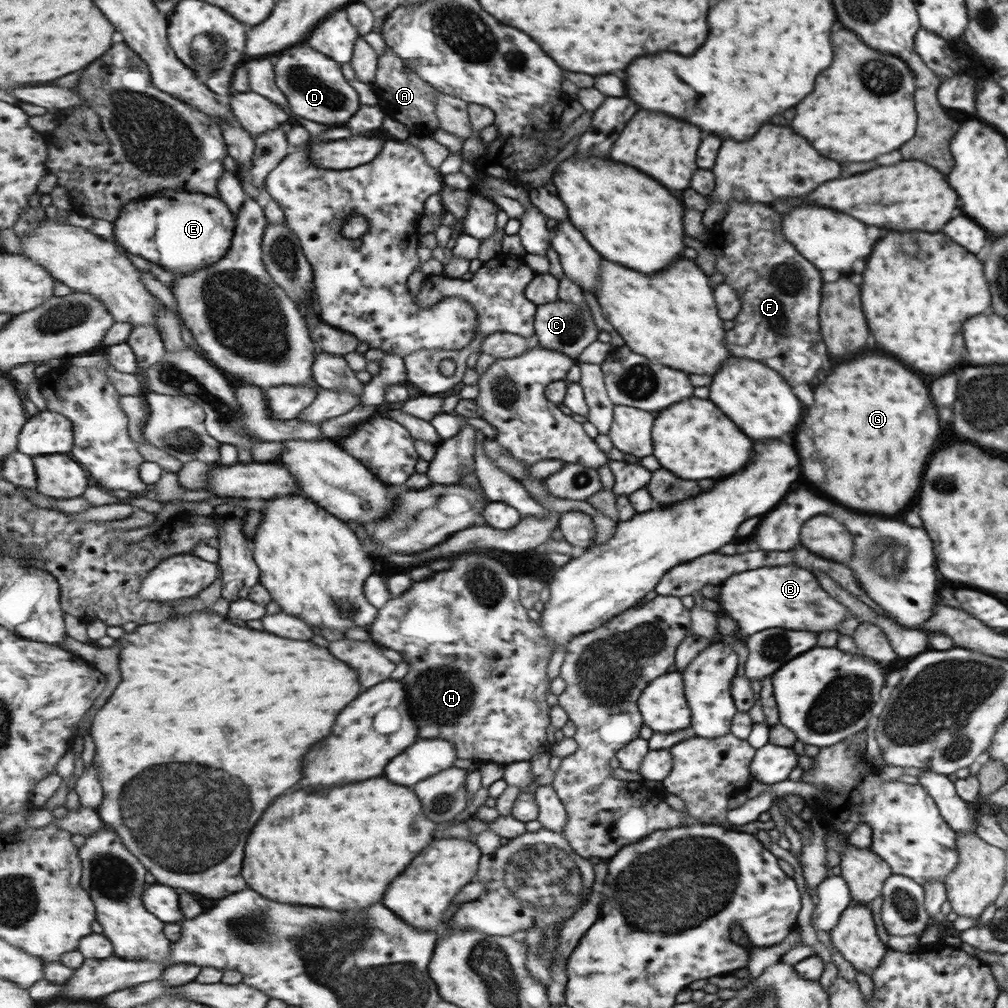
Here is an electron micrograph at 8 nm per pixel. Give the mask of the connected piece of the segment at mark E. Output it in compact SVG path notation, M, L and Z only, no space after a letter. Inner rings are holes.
M167 190L151 198L134 200L123 207L120 217L114 222L116 239L126 252L145 258L174 275L195 272L219 262L232 248L236 234L236 218L223 197L181 190Z

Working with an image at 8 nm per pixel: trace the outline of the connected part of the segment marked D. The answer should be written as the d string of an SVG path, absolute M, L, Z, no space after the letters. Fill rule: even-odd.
M313 47L291 48L275 64L277 84L289 98L291 110L299 117L323 124L343 124L351 120L351 114L357 114L362 107L360 94L343 76L341 63L329 58L329 55ZM349 114L349 116L347 116Z

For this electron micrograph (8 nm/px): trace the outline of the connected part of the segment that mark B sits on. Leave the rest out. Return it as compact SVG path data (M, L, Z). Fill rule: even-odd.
M785 565L761 567L753 570L732 574L718 585L719 598L716 603L720 611L735 621L738 632L749 636L765 628L789 628L789 630L835 630L835 624L841 622L845 616L851 616L841 604L837 604L833 598L829 598L821 588L819 580L812 571L799 566Z

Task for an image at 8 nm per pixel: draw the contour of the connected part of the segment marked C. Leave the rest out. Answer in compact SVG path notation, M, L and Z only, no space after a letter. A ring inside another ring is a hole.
M563 299L539 306L536 313L536 340L547 350L557 350L577 360L583 350L593 341L609 343L610 333L598 332L589 309L582 309L577 303L567 302Z

